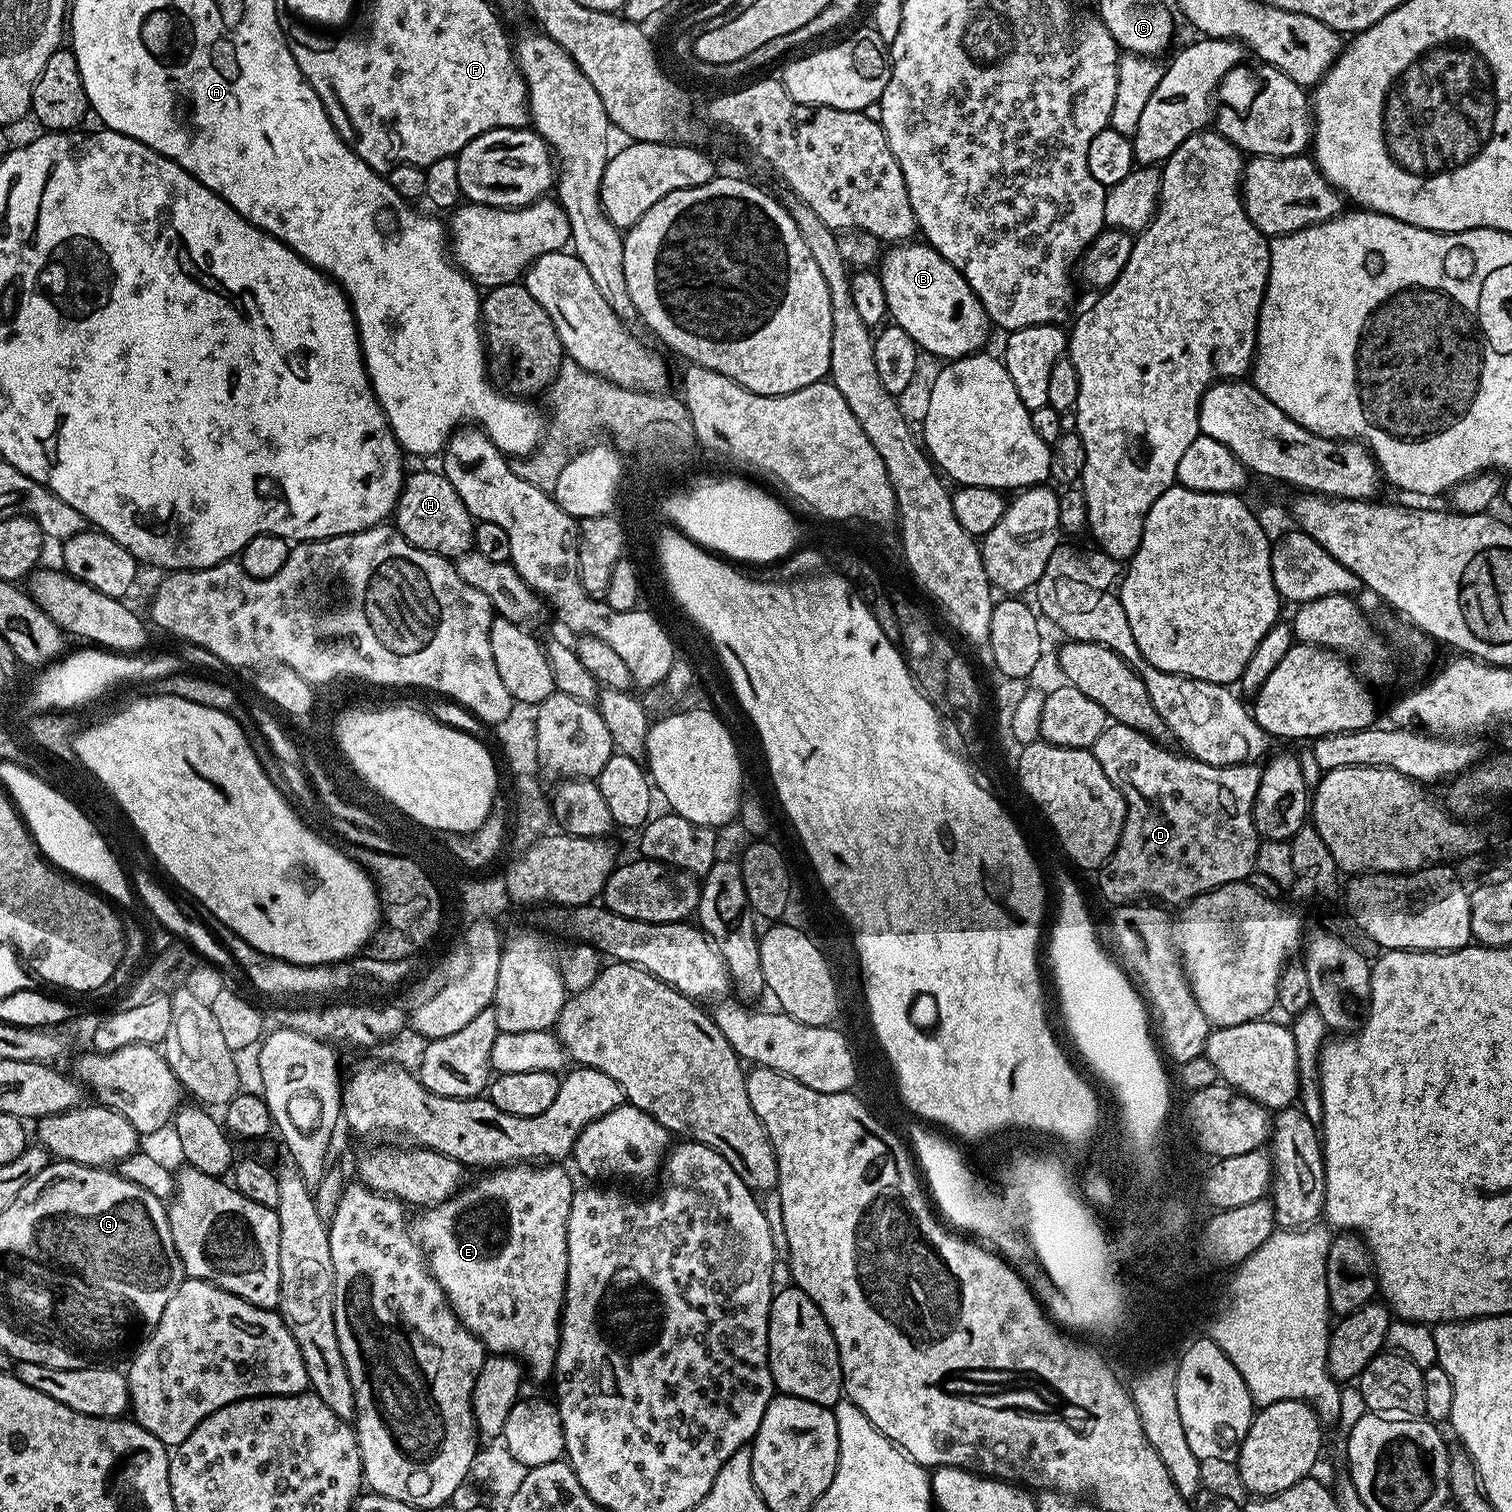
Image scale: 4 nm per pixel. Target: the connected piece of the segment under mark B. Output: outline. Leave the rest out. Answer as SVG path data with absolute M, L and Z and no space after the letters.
M908 242L903 246L892 246L892 248L883 253L882 263L878 268L878 275L882 286L886 290L886 306L888 307L888 316L910 338L914 338L916 347L929 351L930 354L940 356L945 362L957 360L960 357L970 356L972 353L979 353L984 343L988 340L988 328L990 321L982 302L970 290L966 278L942 254L938 254L926 242Z

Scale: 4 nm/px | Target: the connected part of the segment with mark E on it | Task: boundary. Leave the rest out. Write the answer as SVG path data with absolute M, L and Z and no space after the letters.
M548 1162L543 1166L533 1166L531 1163L497 1166L487 1174L480 1174L476 1181L465 1183L464 1187L450 1197L446 1202L436 1204L432 1208L423 1209L419 1213L420 1221L415 1221L414 1235L420 1242L424 1258L433 1278L442 1286L450 1306L455 1310L459 1320L484 1343L489 1353L510 1356L522 1362L523 1367L536 1380L544 1380L553 1375L556 1367L556 1351L560 1345L560 1318L564 1310L564 1287L568 1277L568 1247L566 1246L566 1230L570 1218L570 1202L574 1191L574 1183L568 1177L564 1166Z

